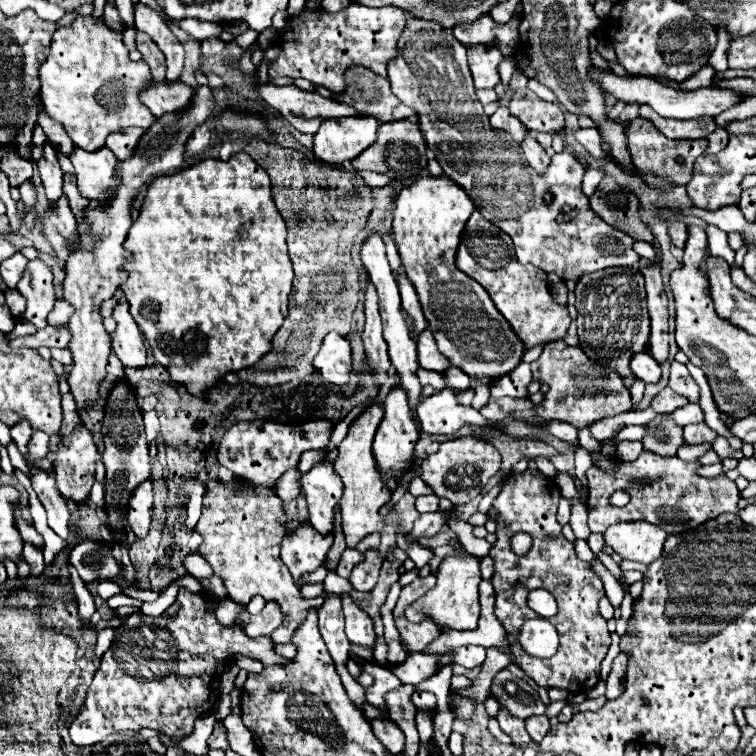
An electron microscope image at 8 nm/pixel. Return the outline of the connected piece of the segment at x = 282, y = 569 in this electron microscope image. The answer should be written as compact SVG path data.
M216 482L210 484L204 494L204 510L196 524L196 530L204 536L200 556L204 556L206 562L212 566L214 574L222 578L228 596L234 602L246 606L252 596L260 594L264 600L278 602L282 612L290 616L290 624L280 626L278 632L272 634L272 640L278 644L290 642L294 626L298 626L298 620L302 620L304 612L322 604L320 596L312 600L300 596L300 590L290 576L290 570L280 560L280 542L282 536L288 532L284 522L286 516L282 510L282 502L268 488L252 486L248 482L238 486Z

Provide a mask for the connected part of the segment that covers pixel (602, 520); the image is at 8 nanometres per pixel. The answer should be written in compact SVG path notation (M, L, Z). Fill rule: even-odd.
M642 452L634 462L622 462L612 458L614 470L600 470L592 466L586 472L588 478L588 524L592 532L606 532L608 526L616 522L632 522L632 520L662 520L666 524L666 512L674 512L676 520L686 522L690 528L704 524L706 520L716 518L722 512L738 512L740 492L732 480L724 474L716 478L698 476L700 462L684 462L676 456L660 456L656 452ZM614 492L628 492L630 502L624 508L616 508L610 504L610 496Z

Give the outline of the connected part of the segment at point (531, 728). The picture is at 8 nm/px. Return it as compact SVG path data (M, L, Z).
M530 716L530 718L526 720L526 730L528 730L528 734L532 736L534 742L542 740L542 738L548 734L548 730L550 730L550 720L548 720L548 716Z

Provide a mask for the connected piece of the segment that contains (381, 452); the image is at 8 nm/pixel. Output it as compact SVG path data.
M396 386L390 390L390 394L384 400L384 418L378 426L376 438L374 438L374 458L378 460L378 468L384 476L400 476L414 458L414 444L418 440L418 428L416 418L410 416L410 408L406 402L406 392Z

